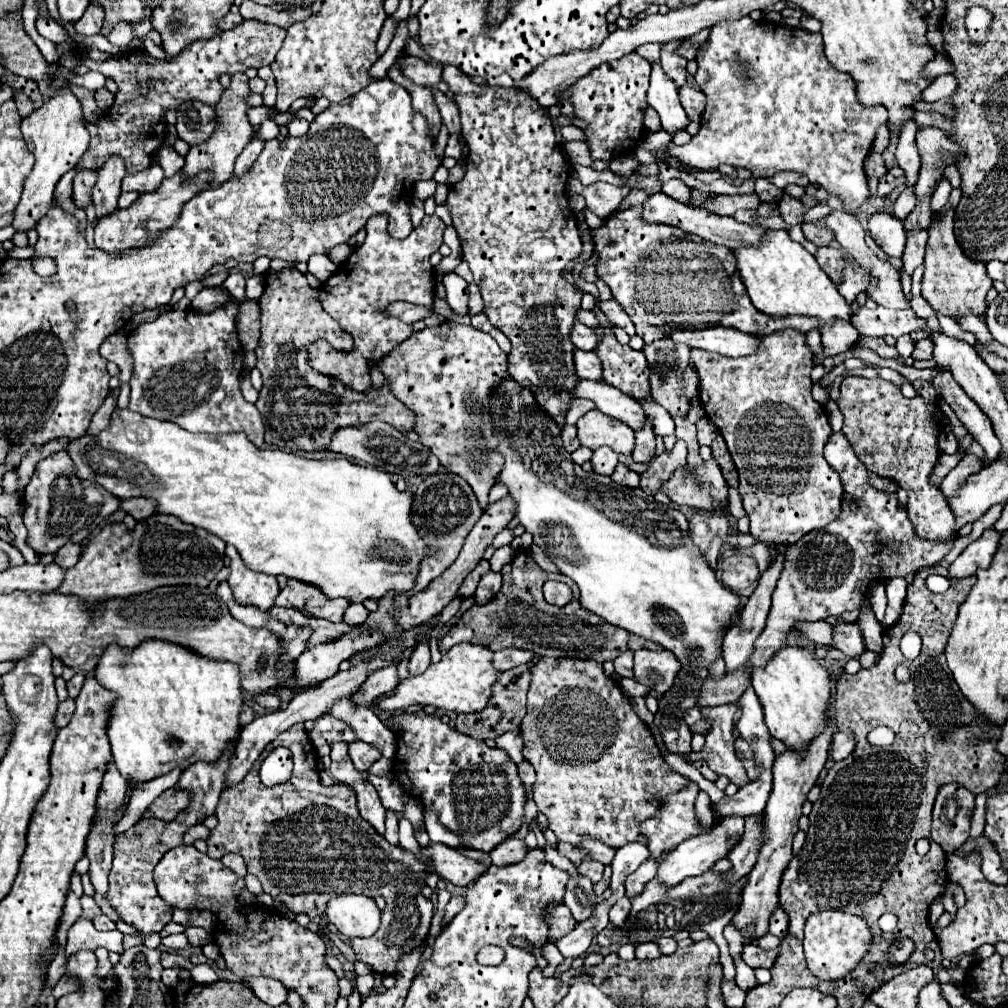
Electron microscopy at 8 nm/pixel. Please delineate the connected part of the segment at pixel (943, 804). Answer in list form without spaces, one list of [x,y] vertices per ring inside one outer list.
[[[945,784],[937,794],[933,808],[931,840],[935,840],[945,852],[955,852],[967,838],[971,816],[975,808],[975,796],[961,784]]]

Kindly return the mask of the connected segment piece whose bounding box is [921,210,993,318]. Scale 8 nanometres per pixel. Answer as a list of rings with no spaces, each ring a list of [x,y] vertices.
[[[941,212],[937,220],[931,220],[927,234],[927,248],[925,248],[925,274],[923,274],[923,298],[931,302],[933,310],[943,312],[947,316],[959,316],[961,312],[985,312],[985,296],[993,286],[985,272],[985,264],[971,260],[961,250],[955,232],[953,232],[953,216],[955,212]]]

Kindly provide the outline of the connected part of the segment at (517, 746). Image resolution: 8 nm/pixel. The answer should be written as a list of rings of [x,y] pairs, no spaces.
[[[515,730],[515,732],[507,732],[507,734],[499,736],[499,738],[495,738],[495,744],[497,744],[499,748],[507,750],[509,756],[511,756],[511,760],[513,760],[515,764],[519,764],[519,762],[523,760],[523,754],[521,754],[521,736],[519,736],[517,730]]]

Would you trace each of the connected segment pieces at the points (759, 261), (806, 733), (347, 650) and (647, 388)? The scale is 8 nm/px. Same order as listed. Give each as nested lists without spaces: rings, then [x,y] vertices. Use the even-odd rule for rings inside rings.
[[[763,228],[763,236],[757,246],[741,246],[733,250],[737,258],[737,268],[741,272],[743,284],[753,306],[769,316],[789,316],[805,314],[815,316],[821,322],[821,338],[827,356],[849,350],[857,340],[859,332],[849,324],[851,308],[845,298],[837,292],[833,280],[821,270],[815,256],[809,254],[799,242],[793,242],[785,230]],[[837,318],[839,322],[833,322]]]
[[[781,646],[763,668],[753,668],[751,684],[763,706],[769,734],[783,740],[789,748],[803,750],[825,726],[825,712],[831,700],[829,674],[805,646]]]
[[[341,636],[341,640],[333,644],[319,644],[317,648],[305,650],[295,660],[291,690],[299,692],[333,676],[339,664],[349,660],[357,648],[369,648],[369,644],[377,644],[377,640],[381,640],[381,636]]]
[[[603,328],[603,336],[595,346],[595,354],[603,364],[603,380],[639,404],[653,402],[651,398],[651,368],[643,350],[631,350],[627,344],[617,342],[611,328]]]

